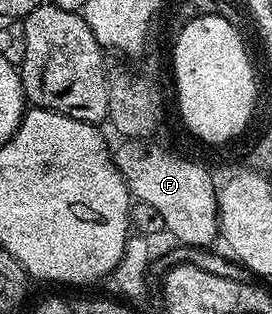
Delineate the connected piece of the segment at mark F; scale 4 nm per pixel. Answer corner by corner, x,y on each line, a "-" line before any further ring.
123,139
121,143
122,145
120,145
119,148
116,148
116,151
113,153
113,158
115,164
118,165
120,174
124,177
124,179
126,179
126,185
130,188
131,197
133,197
135,201
143,200
144,202
148,202
148,206
154,207
155,210
158,211
162,217
164,217
166,230
170,231
176,236
179,245
185,246
185,244
210,244
214,239
217,241
220,236
220,229
218,226
218,189
216,187
215,177
212,176
207,178
206,170
205,172
202,172
202,169
207,165
205,163
199,162
198,160
185,160
185,158
182,156
173,156
173,151
167,150
165,147
163,147
162,144
158,142

